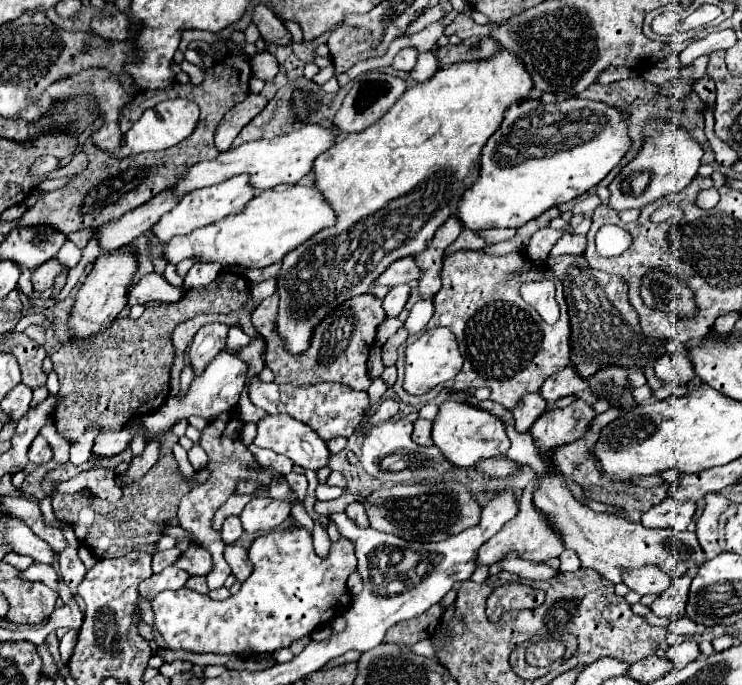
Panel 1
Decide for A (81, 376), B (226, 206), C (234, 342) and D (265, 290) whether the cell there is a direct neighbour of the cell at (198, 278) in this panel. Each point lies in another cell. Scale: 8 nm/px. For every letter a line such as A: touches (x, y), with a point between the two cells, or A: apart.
A: touches (204, 285)
B: apart
C: apart
D: apart

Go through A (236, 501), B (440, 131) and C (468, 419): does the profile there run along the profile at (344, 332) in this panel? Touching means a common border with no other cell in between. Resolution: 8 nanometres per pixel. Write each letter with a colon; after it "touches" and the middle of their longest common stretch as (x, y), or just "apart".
A: apart
B: touches (313, 330)
C: apart

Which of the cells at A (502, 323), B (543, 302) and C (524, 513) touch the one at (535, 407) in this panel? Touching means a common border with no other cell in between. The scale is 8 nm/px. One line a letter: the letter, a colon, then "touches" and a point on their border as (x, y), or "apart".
A: touches (522, 398)
B: apart
C: apart

